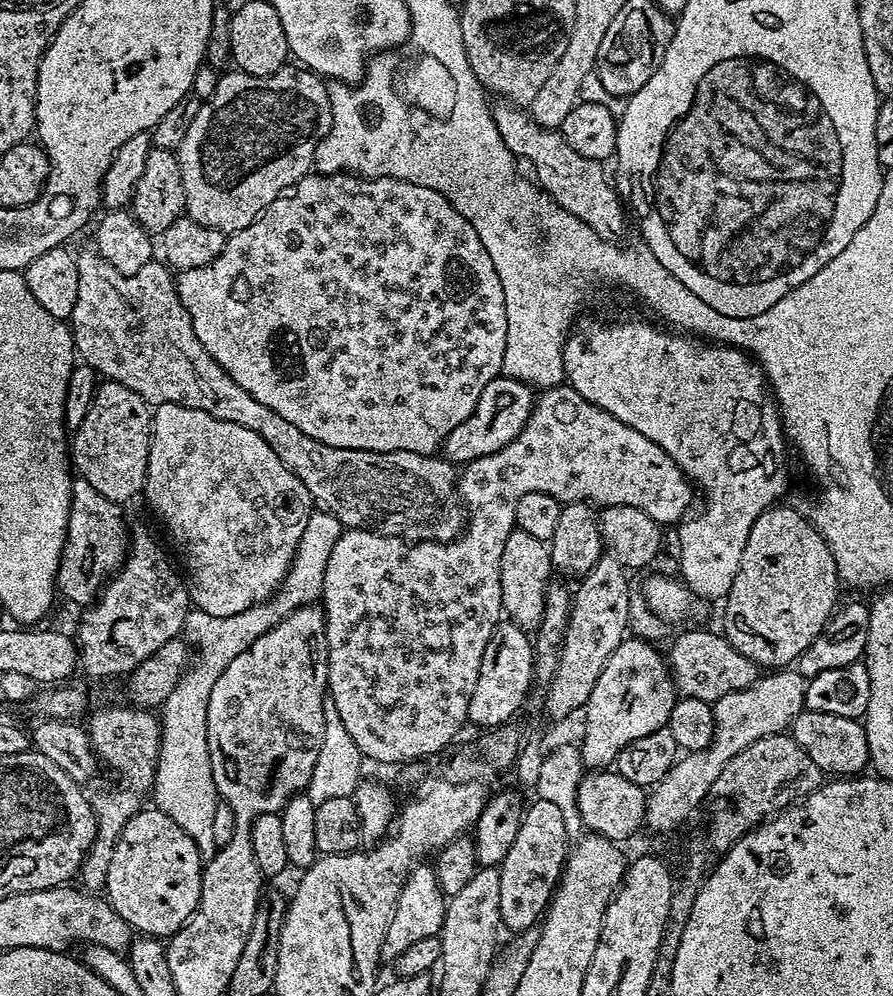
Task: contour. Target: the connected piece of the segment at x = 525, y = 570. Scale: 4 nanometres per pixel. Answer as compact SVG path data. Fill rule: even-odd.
M519 530L512 531L510 538L506 538L506 547L502 549L500 567L503 615L519 628L535 630L542 622L544 591L548 589L550 583L548 575L553 575L553 572L549 545L543 540L534 538L534 534L526 534Z

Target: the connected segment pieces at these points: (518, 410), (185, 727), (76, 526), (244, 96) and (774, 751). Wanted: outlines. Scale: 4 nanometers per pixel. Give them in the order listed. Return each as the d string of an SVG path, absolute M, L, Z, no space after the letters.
M503 374L495 376L490 386L482 390L482 398L478 398L474 414L470 414L470 418L466 418L462 426L456 426L445 438L442 445L444 459L449 460L451 464L463 466L486 454L502 450L502 446L514 442L514 438L522 434L532 413L533 403L534 392L529 385Z
M313 511L306 522L306 530L302 530L292 565L275 596L230 618L214 618L199 610L189 611L182 636L194 649L194 663L176 683L158 716L161 723L160 757L156 763L154 804L160 811L174 818L174 822L178 822L186 834L190 834L201 857L215 856L218 847L214 838L214 810L218 797L214 786L214 770L210 770L210 746L206 738L206 710L210 702L210 690L214 690L214 682L218 682L222 670L226 670L226 666L230 666L230 662L234 662L242 650L262 638L266 630L270 630L296 608L315 605L321 599L326 562L330 562L330 554L338 543L341 531L342 526L334 514Z
M73 479L68 529L56 571L59 595L70 603L80 603L80 606L93 603L109 577L120 571L130 547L130 527L124 521L124 511L110 498L102 498L90 482Z
M303 66L292 67L279 68L273 76L251 76L239 70L225 71L220 76L220 81L212 97L201 103L198 114L194 118L194 122L190 122L190 130L186 130L186 138L182 138L178 149L180 169L182 170L182 186L184 187L184 212L194 222L202 222L202 226L214 226L214 230L225 234L246 230L246 226L254 223L279 196L283 196L295 188L301 178L313 171L312 159L318 150L318 142L322 142L322 138L326 138L326 134L330 134L330 126L332 125L328 84L316 73L309 72Z
M791 735L758 738L758 742L734 754L734 758L726 762L722 774L714 778L706 801L708 816L712 819L706 831L707 843L713 849L727 850L777 812L799 805L825 780L825 773L814 763L814 758L810 758L810 754L806 754L806 750L802 750Z

